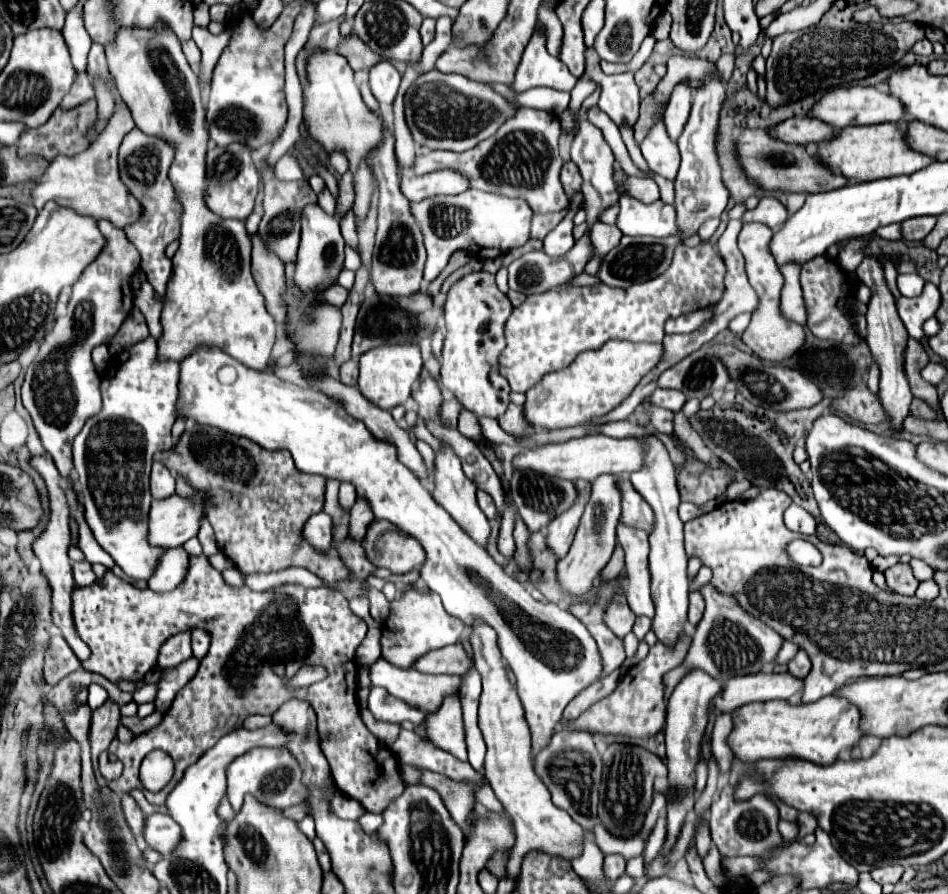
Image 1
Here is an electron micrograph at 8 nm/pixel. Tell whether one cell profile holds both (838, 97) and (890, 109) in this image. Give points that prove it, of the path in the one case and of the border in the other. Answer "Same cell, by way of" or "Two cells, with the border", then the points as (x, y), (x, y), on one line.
Same cell, by way of (876, 96)

